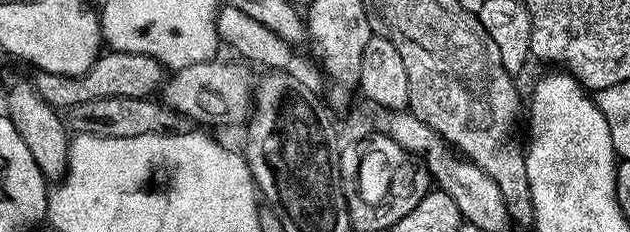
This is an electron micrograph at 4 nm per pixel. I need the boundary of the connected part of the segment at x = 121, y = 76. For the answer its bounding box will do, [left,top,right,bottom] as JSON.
[35,49,167,112]

